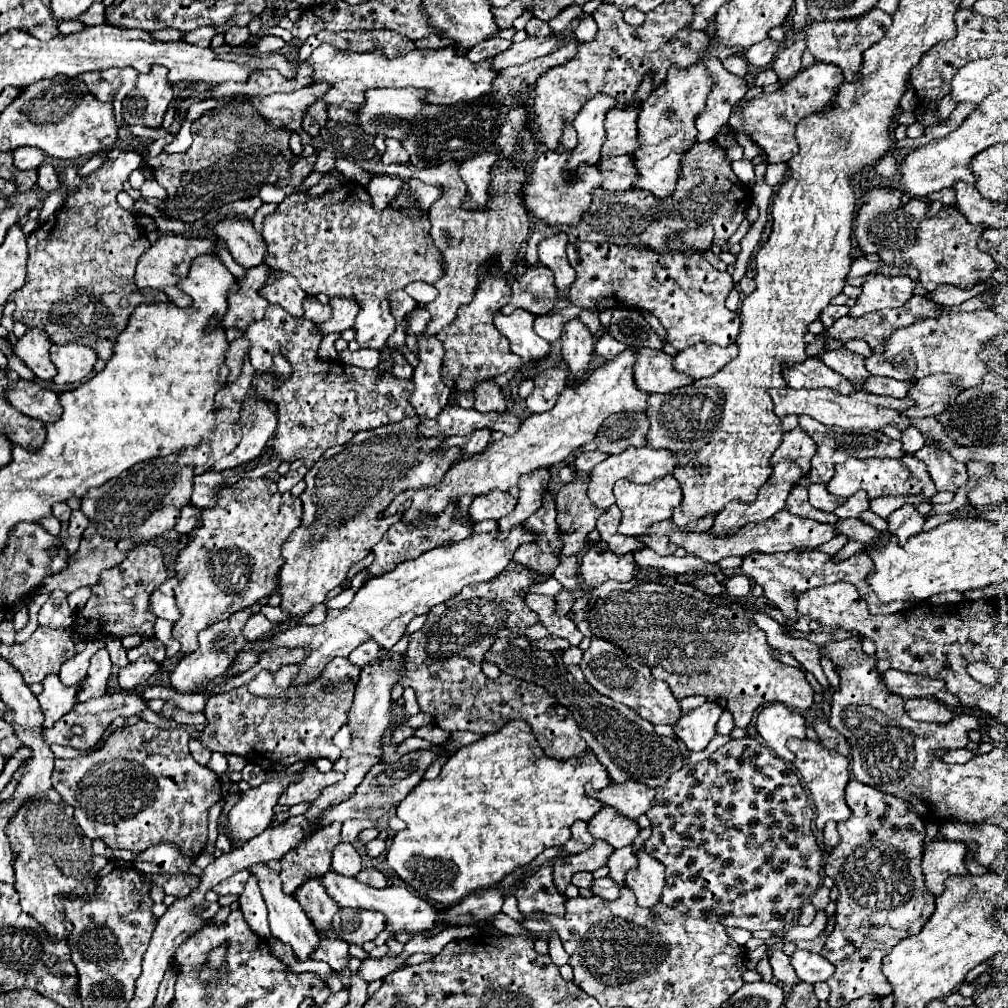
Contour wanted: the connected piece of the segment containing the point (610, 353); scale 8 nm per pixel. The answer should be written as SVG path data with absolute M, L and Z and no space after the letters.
M604 333L604 335L600 335L598 339L596 339L596 353L600 355L600 357L604 357L606 361L610 361L610 359L614 359L620 351L624 351L626 349L626 345L622 345L620 341L616 341L610 333Z

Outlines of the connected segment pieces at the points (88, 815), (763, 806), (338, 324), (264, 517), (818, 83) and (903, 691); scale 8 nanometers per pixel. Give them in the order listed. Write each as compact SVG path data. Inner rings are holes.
M138 721L128 729L116 729L100 751L84 757L54 761L52 787L74 807L74 817L90 841L104 841L110 849L146 851L156 843L174 843L184 855L196 857L206 847L208 811L220 801L220 781L214 771L194 761L188 751L190 735L184 729L160 729Z
M752 737L732 739L726 745L722 745L718 751L714 751L708 759L704 759L700 763L694 763L694 765L686 763L678 773L670 775L670 781L666 781L666 785L658 785L654 805L646 813L646 817L650 819L652 835L650 835L648 841L644 841L644 851L648 851L654 859L658 859L666 867L666 887L662 891L660 901L668 907L678 909L680 913L684 913L688 917L718 921L724 927L740 927L740 929L748 929L748 931L782 931L796 923L802 905L806 905L820 887L820 881L822 881L822 875L820 875L822 851L816 845L816 839L814 839L814 833L812 833L814 811L808 803L806 791L800 783L800 777L770 747L762 745L760 741L756 741Z
M330 297L332 307L332 319L320 325L322 335L328 333L342 333L354 325L354 319L358 315L358 303L352 297Z
M266 477L240 479L236 485L226 487L216 495L214 507L200 511L200 523L194 529L190 543L180 551L174 567L174 575L178 579L178 585L174 587L174 597L180 609L180 619L174 623L172 637L180 643L182 654L188 655L198 649L198 633L202 629L258 603L262 597L270 595L276 589L278 571L282 567L280 547L286 537L300 525L300 521L300 497L294 497L292 493L280 493L276 483Z
M814 63L794 75L776 93L760 93L744 105L734 105L732 115L742 115L742 131L768 155L768 163L790 161L798 153L798 143L794 137L796 125L804 117L828 109L834 103L834 97L838 95L838 87L842 83L842 73L838 73L836 65Z
M888 669L886 673L880 675L880 679L884 679L884 685L904 697L904 699L916 699L916 697L932 697L936 691L940 691L944 685L942 681L934 681L928 677L914 677L908 673L898 673L894 669Z

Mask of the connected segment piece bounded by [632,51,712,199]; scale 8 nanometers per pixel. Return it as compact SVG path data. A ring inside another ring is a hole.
M708 51L700 57L696 65L690 69L670 69L664 85L660 85L652 95L650 101L644 101L638 113L638 149L632 151L634 167L638 171L636 189L648 191L654 197L670 197L676 187L678 179L678 161L686 149L690 149L696 143L696 127L694 119L704 111L706 97L712 89L710 75L706 71L706 59ZM670 109L672 115L666 117L664 111Z

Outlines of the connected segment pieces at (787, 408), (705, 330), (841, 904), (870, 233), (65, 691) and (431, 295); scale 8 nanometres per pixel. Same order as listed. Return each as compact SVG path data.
M770 389L770 397L774 403L774 413L784 417L784 415L808 415L824 425L838 425L844 429L872 429L872 431L882 431L886 425L898 425L900 431L908 429L908 427L916 427L928 441L934 441L938 447L942 449L950 449L956 443L948 437L948 433L944 431L944 425L936 419L936 417L924 417L924 419L910 419L904 415L904 411L908 407L914 405L912 399L892 399L892 397L882 397L882 395L874 395L874 393L862 393L856 391L850 397L834 397L834 393L830 393L830 389Z
M696 227L668 237L664 251L646 245L568 243L566 253L570 265L576 269L576 281L566 297L572 305L582 309L604 311L626 307L648 311L664 325L666 339L676 351L684 351L696 343L726 347L736 341L742 323L734 311L724 307L732 291L730 273L714 269L702 257L702 253L712 247L712 239L714 229Z
M850 779L846 787L846 805L850 807L852 817L838 823L840 843L830 851L830 857L824 865L826 875L834 881L834 885L840 891L836 903L836 927L826 939L824 949L820 951L820 955L828 959L828 947L830 947L830 963L836 967L834 975L826 981L830 987L830 997L828 997L830 1007L846 1005L848 1001L870 993L878 997L890 995L892 985L882 973L884 955L888 955L900 939L916 935L934 913L934 895L930 895L930 891L926 889L924 875L920 869L926 829L922 817L914 811L914 807L900 797L892 797L890 793L868 787L854 779Z
M874 187L862 197L862 207L856 215L856 243L864 255L878 253L882 263L892 267L916 267L920 271L918 281L924 285L926 291L936 291L940 285L954 285L960 289L972 289L978 283L986 283L992 279L994 261L990 255L978 249L978 237L982 235L982 225L972 225L956 207L944 207L936 217L928 217L928 203L926 199L914 199L906 205L902 203L902 193L892 187Z
M56 673L48 675L42 681L42 687L44 691L38 695L38 701L44 713L44 725L52 727L62 715L66 715L76 705L76 693L80 687L66 687Z
M410 283L410 285L406 285L406 289L404 289L416 303L420 303L420 305L426 305L426 303L430 303L430 301L434 301L436 299L436 295L438 295L438 291L436 291L436 287L434 285L428 285L428 283Z

